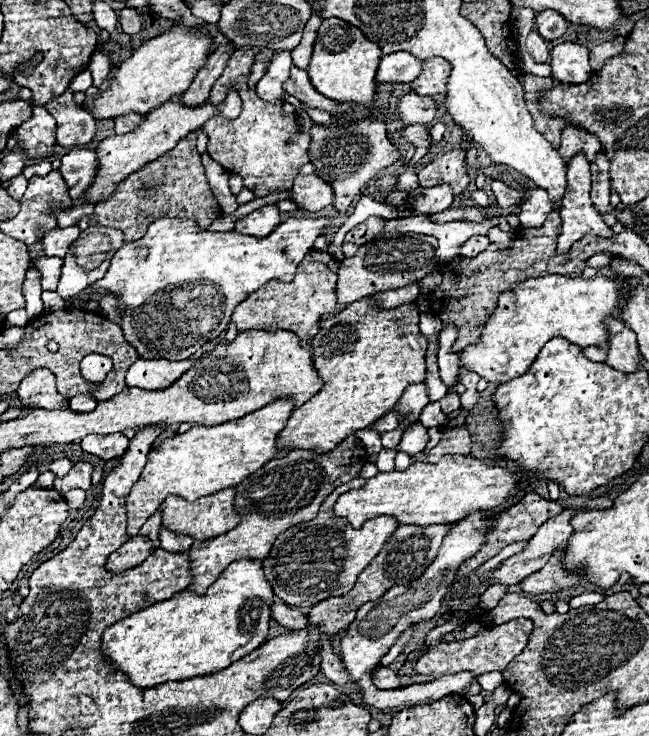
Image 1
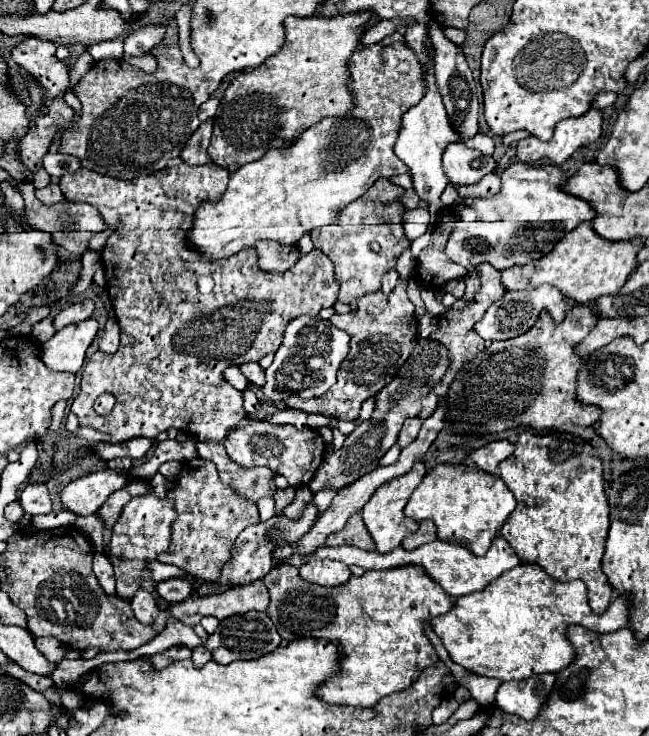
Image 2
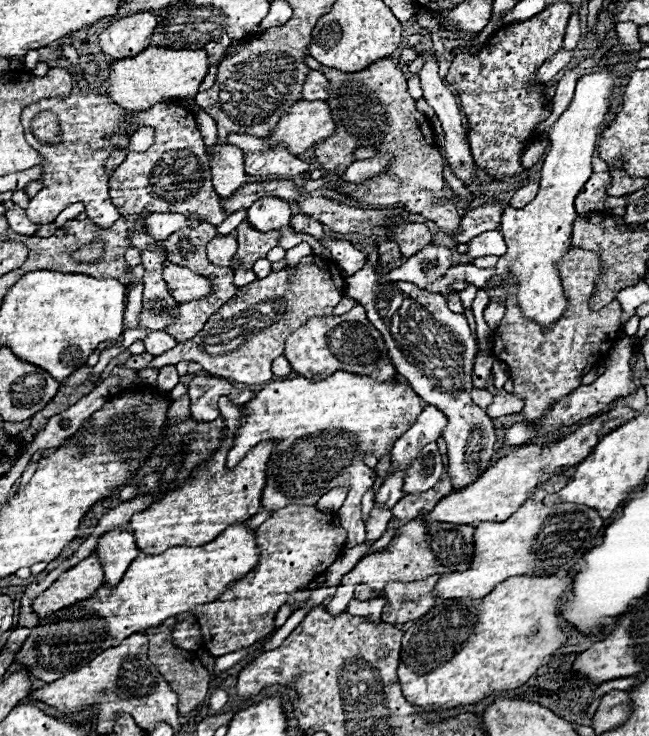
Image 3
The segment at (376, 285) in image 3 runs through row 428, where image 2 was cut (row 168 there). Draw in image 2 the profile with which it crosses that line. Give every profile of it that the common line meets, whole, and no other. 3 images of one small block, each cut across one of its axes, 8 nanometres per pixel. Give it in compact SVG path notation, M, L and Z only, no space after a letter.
M448 144L442 156L442 166L446 168L446 176L452 184L474 184L486 174L494 172L496 162L492 156L484 156L482 152L470 150L466 144Z

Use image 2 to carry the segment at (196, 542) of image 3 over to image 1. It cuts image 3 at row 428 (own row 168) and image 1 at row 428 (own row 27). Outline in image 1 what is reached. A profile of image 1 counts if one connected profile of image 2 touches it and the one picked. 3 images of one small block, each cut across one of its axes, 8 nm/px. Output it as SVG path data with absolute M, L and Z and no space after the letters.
M368 296L328 318L310 342L324 386L288 418L286 428L278 436L278 456L298 448L330 452L352 432L364 430L388 414L408 386L424 382L428 342L418 330L418 316L416 304L386 310Z

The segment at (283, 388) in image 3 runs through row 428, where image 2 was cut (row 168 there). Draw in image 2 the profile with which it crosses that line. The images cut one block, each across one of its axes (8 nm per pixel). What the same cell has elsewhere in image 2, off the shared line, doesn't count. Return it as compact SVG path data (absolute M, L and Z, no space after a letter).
M394 32L394 34L386 36L384 40L372 44L372 46L368 46L368 48L358 48L358 50L354 50L352 56L350 56L350 60L348 60L348 70L350 70L350 84L348 84L348 88L350 88L350 92L352 92L354 108L352 108L346 116L342 116L342 118L324 118L324 120L320 120L316 126L312 126L312 128L308 128L306 132L302 132L302 136L300 136L300 138L296 140L296 144L292 144L290 148L268 150L260 160L248 162L248 164L244 164L242 168L238 168L236 172L232 172L232 174L230 174L228 188L226 188L226 192L220 196L220 200L218 200L218 202L202 202L202 204L196 208L196 212L194 212L194 216L192 216L192 228L186 232L186 242L188 242L190 248L194 248L196 252L200 252L202 256L206 256L206 258L210 258L210 260L222 260L222 258L226 258L226 256L238 254L242 248L254 248L254 244L256 244L258 240L274 240L274 242L278 242L278 244L282 244L282 246L296 246L298 240L300 240L300 236L306 234L306 232L310 232L312 228L316 228L316 226L326 226L326 224L334 224L336 218L338 218L338 212L340 212L344 206L348 206L350 202L354 202L356 198L360 198L378 178L388 178L388 176L392 176L392 174L406 174L406 170L408 170L406 164L402 164L402 162L398 160L398 156L394 154L392 148L394 148L394 142L396 142L398 132L400 132L402 114L404 114L410 106L418 104L420 98L424 96L424 84L422 84L422 76L420 76L420 64L418 64L418 60L416 60L414 52L404 44L404 36L398 34L398 32Z

